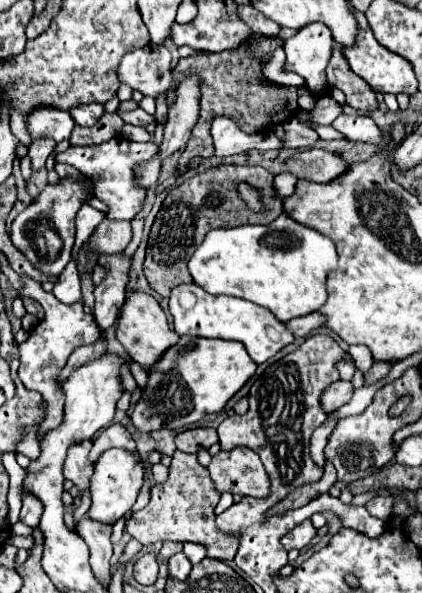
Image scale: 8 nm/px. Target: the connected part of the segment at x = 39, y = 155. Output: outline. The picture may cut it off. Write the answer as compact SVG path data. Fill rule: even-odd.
M38 138L30 144L28 156L32 160L32 172L38 172L44 168L44 162L52 154L52 148L54 148L54 142L48 138Z

